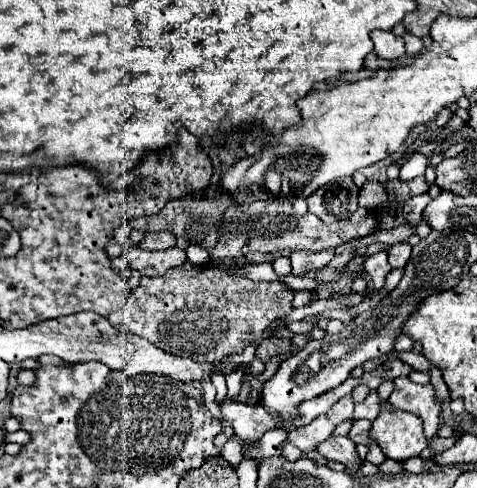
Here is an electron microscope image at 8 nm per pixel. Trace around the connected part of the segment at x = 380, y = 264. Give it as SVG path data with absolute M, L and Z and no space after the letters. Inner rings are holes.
M378 252L378 254L370 256L370 258L366 258L366 262L364 262L364 270L366 270L366 272L370 274L370 278L372 278L372 290L366 292L364 298L372 298L372 296L380 294L380 290L384 288L384 284L386 284L386 276L390 274L392 266L388 264L386 254L384 254L384 252Z

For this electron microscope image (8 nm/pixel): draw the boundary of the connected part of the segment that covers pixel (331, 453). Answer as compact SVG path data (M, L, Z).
M332 434L322 444L316 444L316 452L322 454L326 460L336 460L350 468L360 462L360 458L356 454L356 444L348 438L348 434L344 434L344 436Z

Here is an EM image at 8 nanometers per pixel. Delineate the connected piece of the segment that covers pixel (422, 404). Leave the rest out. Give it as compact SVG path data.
M400 376L394 380L396 388L390 396L390 402L396 408L408 410L412 414L418 414L424 420L424 434L426 438L434 438L438 432L438 414L440 414L440 402L434 398L434 388L432 384L420 386L410 382L406 376Z

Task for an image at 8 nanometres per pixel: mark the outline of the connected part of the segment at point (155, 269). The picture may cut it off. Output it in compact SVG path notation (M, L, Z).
M132 246L130 250L126 250L124 258L128 260L130 268L136 268L142 276L162 276L166 270L182 266L186 262L186 252L180 248L150 252L150 250Z

